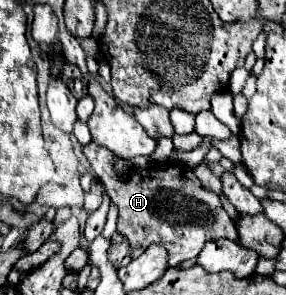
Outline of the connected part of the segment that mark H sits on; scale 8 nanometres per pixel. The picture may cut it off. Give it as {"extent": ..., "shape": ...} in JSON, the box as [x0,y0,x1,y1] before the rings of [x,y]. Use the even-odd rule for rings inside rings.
{"extent":[82,142,238,266],"shape":[[[90,142],[82,152],[88,158],[94,176],[102,182],[112,204],[118,208],[118,232],[128,238],[132,258],[140,256],[150,244],[162,244],[168,250],[168,266],[178,266],[184,260],[196,258],[208,240],[238,238],[230,216],[220,206],[218,194],[202,188],[198,178],[194,178],[192,168],[184,164],[160,166],[154,172],[130,168],[126,178],[122,178],[114,168],[116,158],[110,150]]]}

